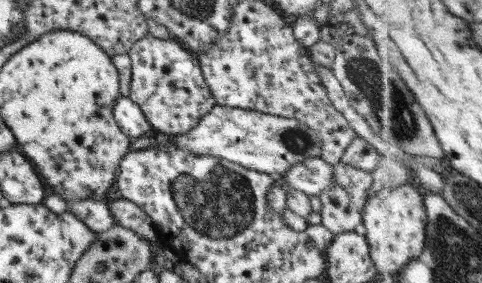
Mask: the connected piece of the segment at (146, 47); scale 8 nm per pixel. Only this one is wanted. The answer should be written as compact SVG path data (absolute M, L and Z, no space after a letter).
M151 34L135 41L127 51L131 77L127 98L138 104L153 130L164 134L187 132L215 106L215 99L204 84L196 56L176 39L158 39Z

